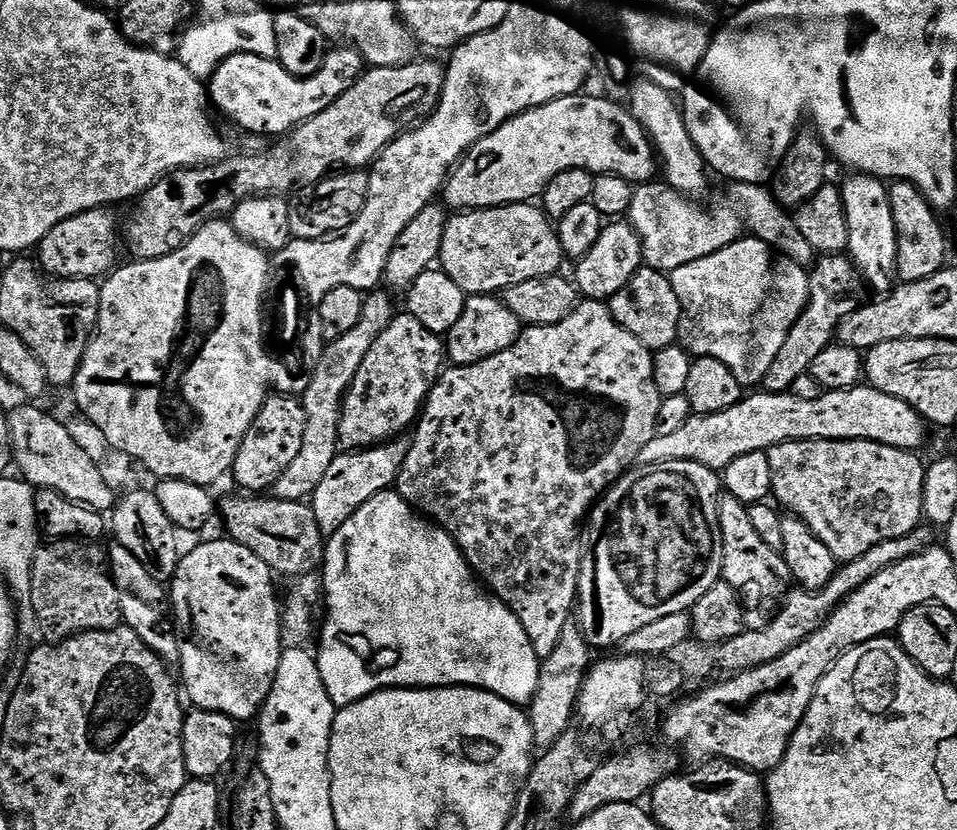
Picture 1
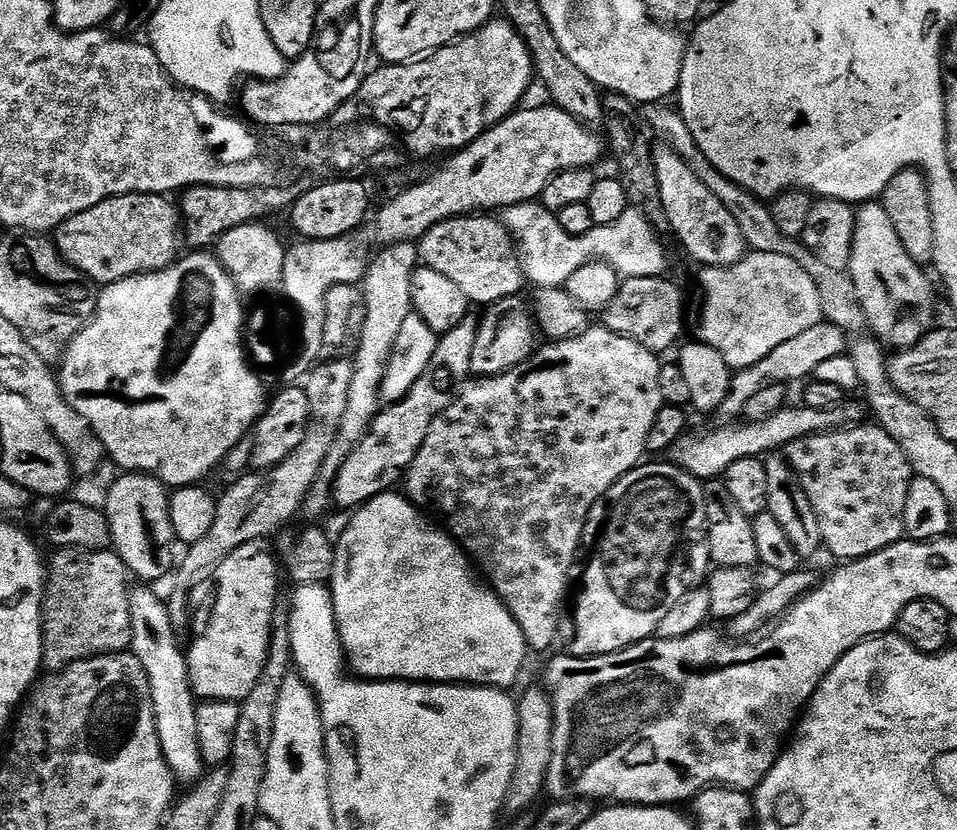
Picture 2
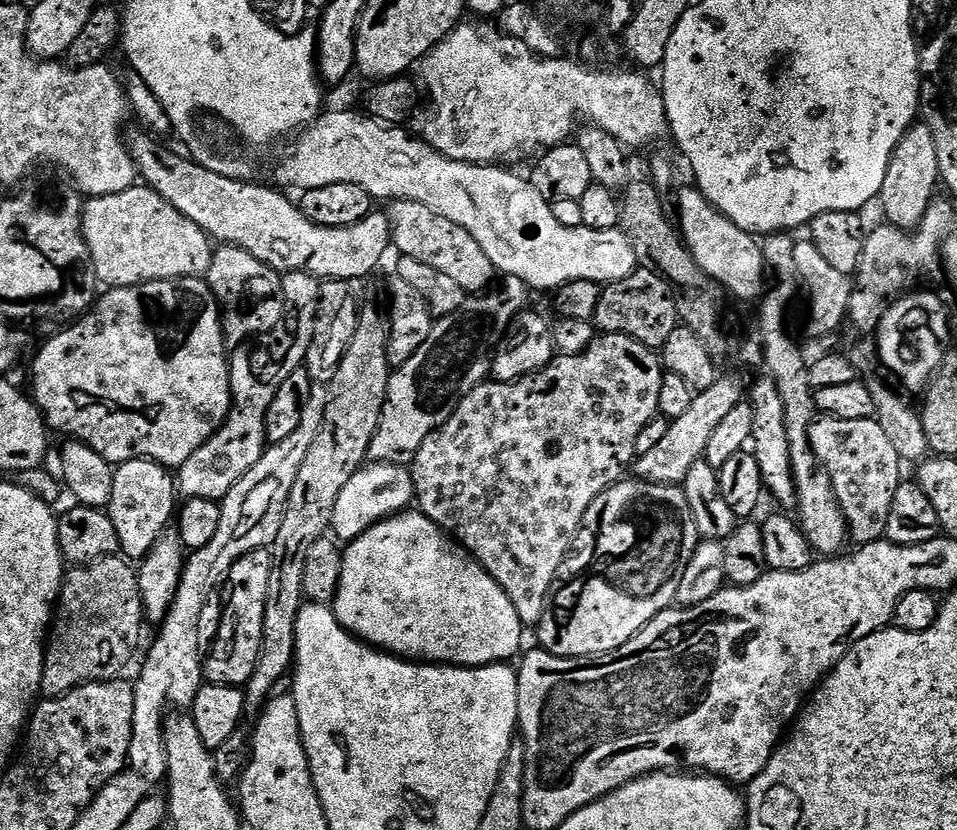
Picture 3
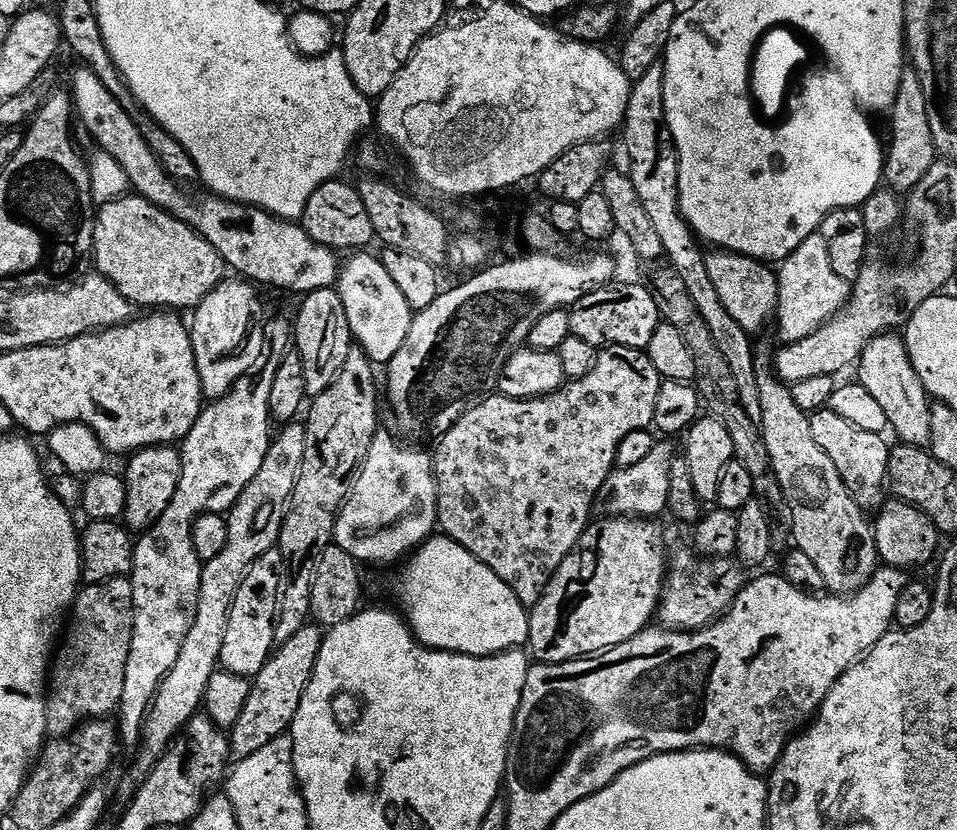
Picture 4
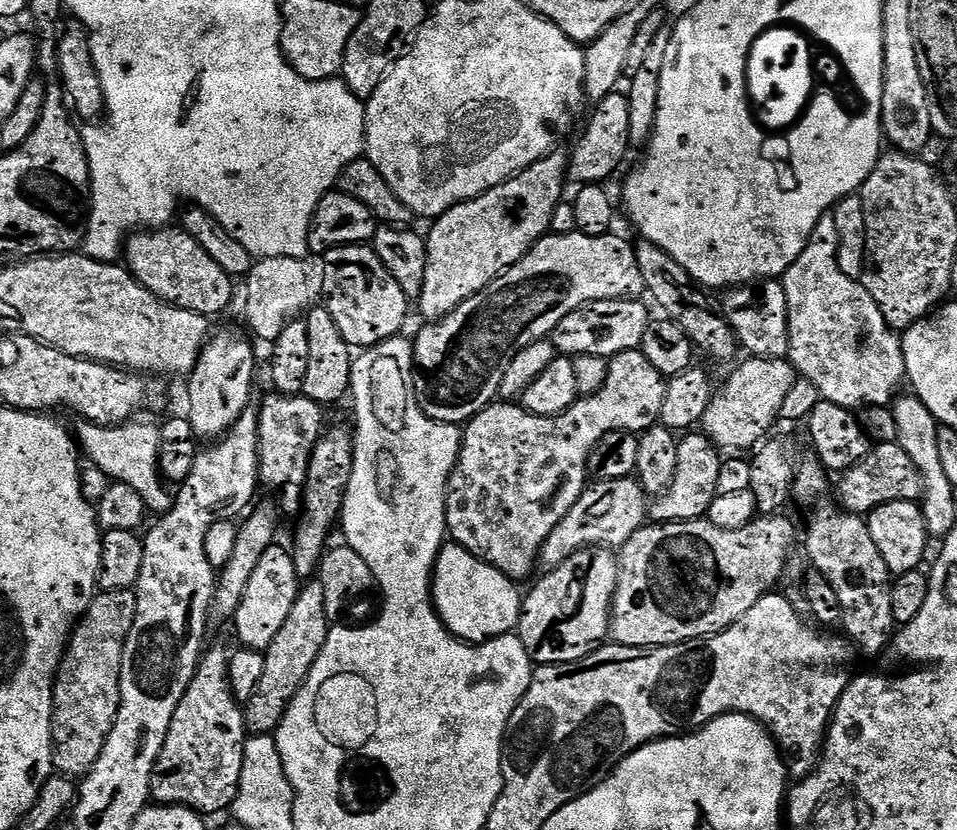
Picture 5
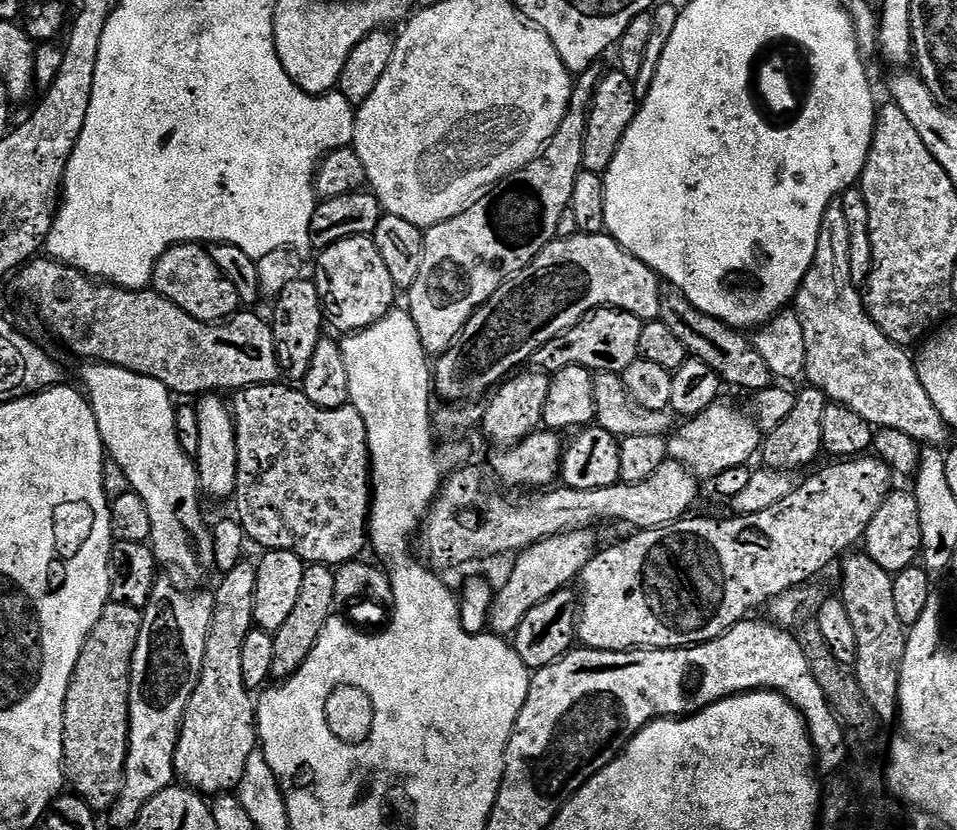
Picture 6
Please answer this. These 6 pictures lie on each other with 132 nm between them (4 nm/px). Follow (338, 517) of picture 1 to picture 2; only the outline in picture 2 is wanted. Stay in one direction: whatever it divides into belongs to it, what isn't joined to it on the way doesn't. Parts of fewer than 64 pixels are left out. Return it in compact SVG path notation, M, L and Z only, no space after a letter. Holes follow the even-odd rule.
M469 318L439 337L434 358L430 358L430 364L426 366L426 370L422 370L422 376L414 382L410 392L401 400L381 407L377 412L368 427L368 433L356 443L346 462L342 462L342 470L338 470L332 481L335 507L355 510L401 483L426 438L430 422L454 399L460 385L469 379L470 354L473 353L477 327L477 321Z

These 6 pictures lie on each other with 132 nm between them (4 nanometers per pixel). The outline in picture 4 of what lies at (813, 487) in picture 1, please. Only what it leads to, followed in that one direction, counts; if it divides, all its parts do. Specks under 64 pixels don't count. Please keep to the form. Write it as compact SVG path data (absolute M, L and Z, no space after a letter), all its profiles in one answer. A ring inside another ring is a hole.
M822 408L819 412L811 413L810 430L814 434L814 442L826 450L830 462L834 462L842 482L846 482L846 490L858 502L858 506L865 510L879 510L886 503L886 485L888 482L888 463L890 462L890 444L879 432L862 430L846 418L834 414L829 408Z

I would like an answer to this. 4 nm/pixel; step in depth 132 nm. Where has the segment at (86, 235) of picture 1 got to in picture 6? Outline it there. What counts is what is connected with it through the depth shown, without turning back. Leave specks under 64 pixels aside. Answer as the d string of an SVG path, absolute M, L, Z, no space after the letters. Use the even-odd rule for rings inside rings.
M175 244L154 266L151 287L159 296L165 296L174 306L186 310L190 318L198 318L203 324L215 324L227 321L241 311L238 290L218 270L211 251L198 244Z

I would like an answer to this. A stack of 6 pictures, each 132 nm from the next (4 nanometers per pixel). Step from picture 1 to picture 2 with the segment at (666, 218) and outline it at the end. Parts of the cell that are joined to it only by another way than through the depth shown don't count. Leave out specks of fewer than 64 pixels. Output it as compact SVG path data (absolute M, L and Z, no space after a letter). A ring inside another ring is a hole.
M527 202L514 204L503 209L502 219L508 231L512 233L512 239L516 241L520 253L520 265L524 267L524 274L529 285L536 288L562 288L567 285L570 274L578 270L578 266L586 266L593 259L606 262L611 268L619 272L621 277L646 278L647 276L664 276L668 268L668 252L664 249L661 237L658 235L652 223L644 217L639 208L628 207L626 214L618 218L618 222L598 224L581 236L566 234L560 225L560 217L550 211L540 202Z

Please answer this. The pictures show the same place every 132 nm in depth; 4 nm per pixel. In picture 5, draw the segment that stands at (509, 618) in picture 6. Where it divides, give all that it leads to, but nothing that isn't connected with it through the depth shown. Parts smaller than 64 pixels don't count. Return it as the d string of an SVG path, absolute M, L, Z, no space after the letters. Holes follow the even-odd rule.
M632 476L610 482L597 480L585 488L582 498L574 502L570 514L566 514L566 518L558 522L554 534L550 534L550 538L542 546L539 563L551 570L562 566L566 558L578 554L583 548L595 546L619 550L639 528L645 527L649 516L650 498L645 494L639 480Z

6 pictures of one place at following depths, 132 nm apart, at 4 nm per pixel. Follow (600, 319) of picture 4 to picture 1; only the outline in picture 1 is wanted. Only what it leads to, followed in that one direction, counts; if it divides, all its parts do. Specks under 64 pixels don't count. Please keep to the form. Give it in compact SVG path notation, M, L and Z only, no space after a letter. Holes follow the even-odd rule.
M640 267L634 278L630 278L630 282L626 282L626 286L622 286L622 290L607 301L607 305L613 322L622 326L622 330L634 334L634 338L638 338L638 342L642 342L649 352L655 354L679 341L680 319L684 313L682 302L678 302L678 294L674 294L671 279L657 268Z

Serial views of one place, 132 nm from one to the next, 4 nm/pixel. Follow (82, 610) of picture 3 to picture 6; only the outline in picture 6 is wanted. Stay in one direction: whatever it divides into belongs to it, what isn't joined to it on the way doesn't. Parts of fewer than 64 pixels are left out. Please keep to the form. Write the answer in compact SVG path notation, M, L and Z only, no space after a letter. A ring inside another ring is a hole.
M109 602L102 610L102 618L78 654L78 666L70 678L64 703L64 778L67 787L75 795L83 796L97 814L107 813L120 795L124 779L124 763L128 753L128 699L130 698L130 674L134 646L138 646L138 634L142 634L143 611L134 606L122 606Z

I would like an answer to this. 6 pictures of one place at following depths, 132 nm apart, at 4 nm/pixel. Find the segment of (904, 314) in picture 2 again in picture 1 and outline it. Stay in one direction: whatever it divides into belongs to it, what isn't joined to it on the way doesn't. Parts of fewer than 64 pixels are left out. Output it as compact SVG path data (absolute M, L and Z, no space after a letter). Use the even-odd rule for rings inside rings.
M863 174L849 175L845 184L839 185L842 194L842 202L846 206L846 227L850 230L850 242L848 243L847 255L864 277L865 285L872 288L876 294L888 294L897 287L898 277L898 238L894 230L894 210L890 210L889 185L878 176L865 176Z

